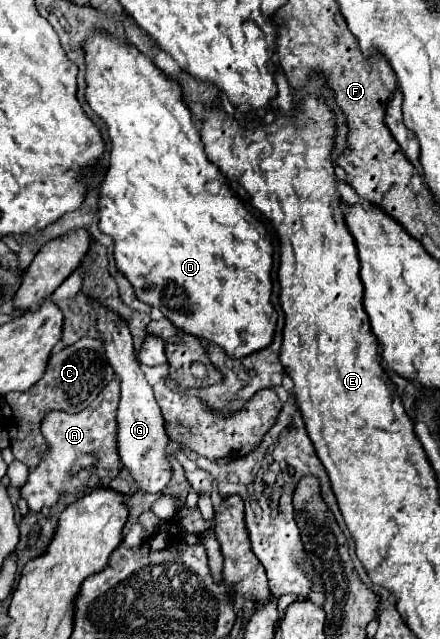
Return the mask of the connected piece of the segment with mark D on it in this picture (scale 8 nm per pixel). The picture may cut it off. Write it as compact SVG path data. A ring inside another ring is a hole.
M93 31L85 39L85 65L85 99L105 121L111 139L111 161L99 185L97 207L99 229L115 241L117 269L135 287L139 301L161 309L185 333L207 337L233 357L267 347L277 325L277 311L271 307L271 237L227 187L219 167L207 159L179 83L169 79L137 47L121 43L105 31Z

